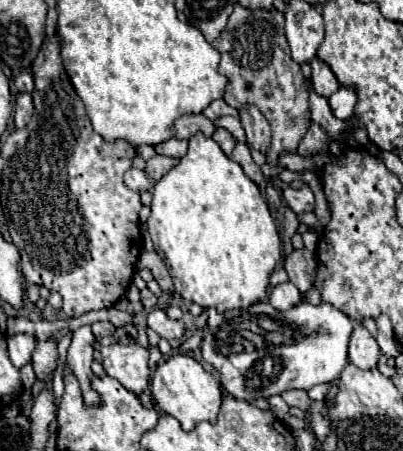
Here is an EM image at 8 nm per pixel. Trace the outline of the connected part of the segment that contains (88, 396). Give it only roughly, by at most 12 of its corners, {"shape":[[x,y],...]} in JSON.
{"shape":[[91,328],[73,332],[67,366],[83,388],[85,404],[99,404],[91,388]]}

